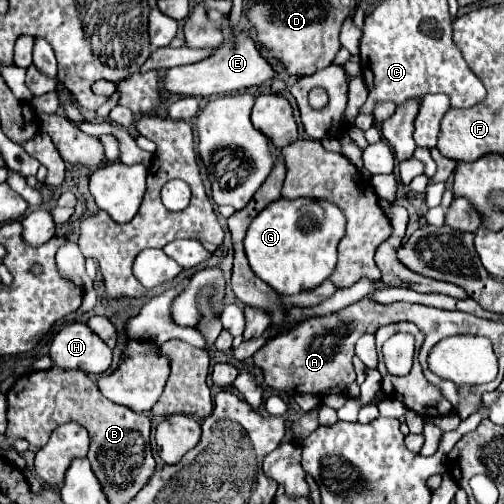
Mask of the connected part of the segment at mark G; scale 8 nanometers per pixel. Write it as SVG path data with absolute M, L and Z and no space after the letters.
M279 198L253 218L245 236L245 254L251 270L277 294L293 296L313 290L331 278L337 266L337 242L345 232L345 216L325 200Z

